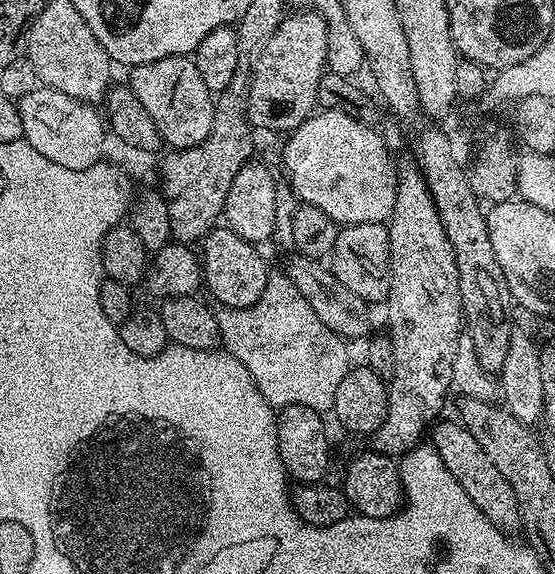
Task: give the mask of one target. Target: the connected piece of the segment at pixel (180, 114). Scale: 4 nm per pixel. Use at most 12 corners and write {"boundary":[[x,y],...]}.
{"boundary":[[190,56],[135,64],[128,83],[174,150],[208,138],[215,97]]}

